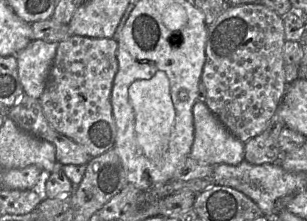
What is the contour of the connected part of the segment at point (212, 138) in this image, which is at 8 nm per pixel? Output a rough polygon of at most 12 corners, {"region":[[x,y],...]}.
{"region":[[203,100],[192,108],[189,154],[210,165],[244,160],[244,143]]}

